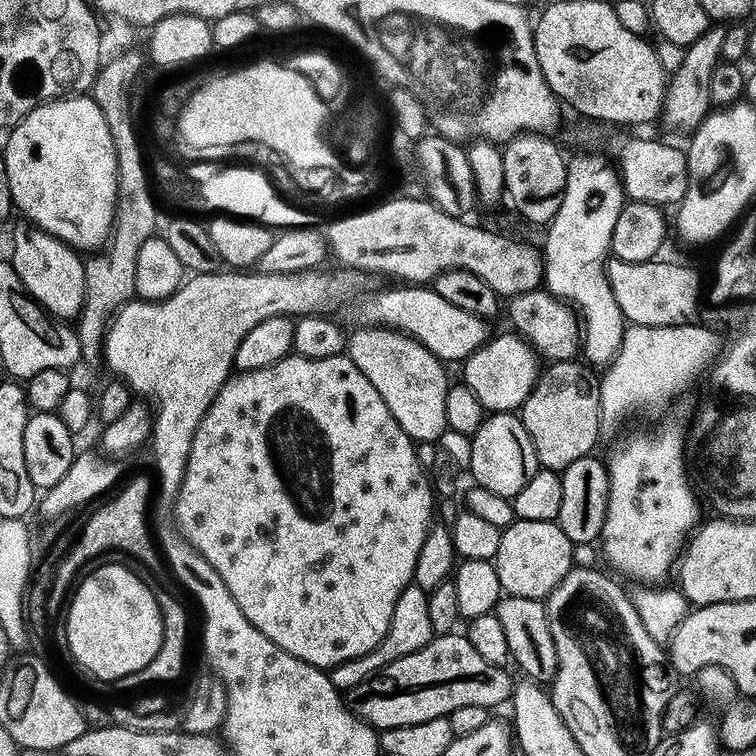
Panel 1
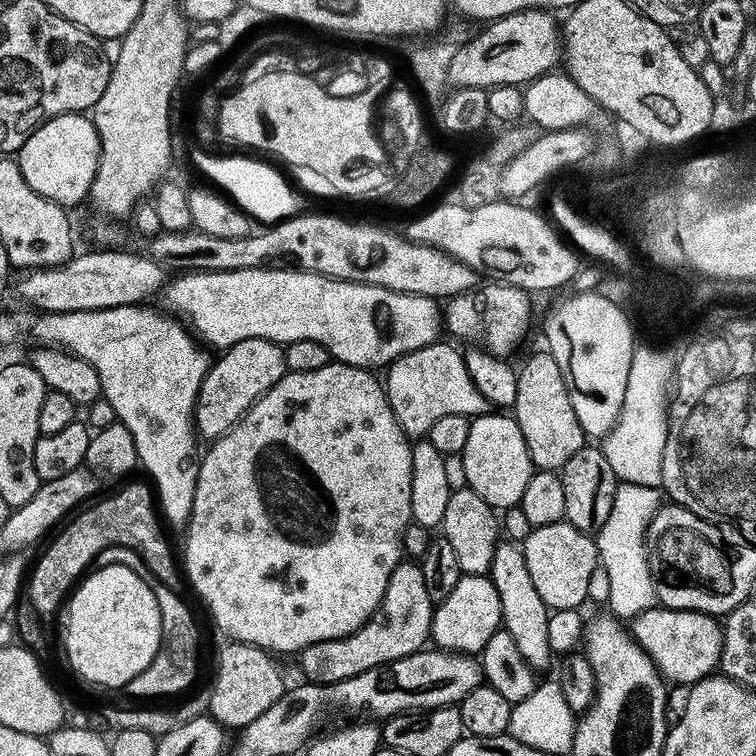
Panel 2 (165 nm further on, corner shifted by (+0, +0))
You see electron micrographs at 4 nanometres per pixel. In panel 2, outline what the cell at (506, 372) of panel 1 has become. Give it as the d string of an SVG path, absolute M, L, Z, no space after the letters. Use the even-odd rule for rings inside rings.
M437 342L430 346L422 346L418 350L399 356L397 360L387 365L388 377L383 377L384 392L388 395L390 410L394 410L394 418L400 424L400 429L409 438L427 437L430 426L438 422L438 418L446 418L446 414L462 414L469 418L485 415L489 411L488 400L482 396L478 386L474 386L474 378L470 378L470 370L466 370L463 351L455 343Z

